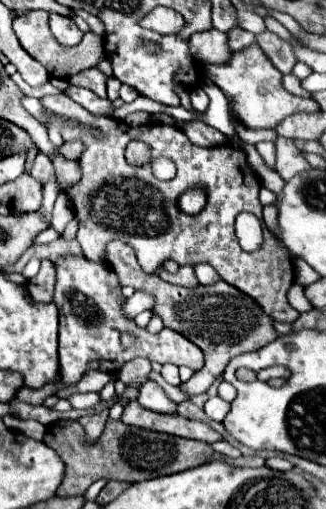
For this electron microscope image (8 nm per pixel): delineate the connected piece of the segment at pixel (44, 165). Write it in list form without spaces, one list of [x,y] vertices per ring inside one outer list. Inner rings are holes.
[[[38,153],[38,155],[34,157],[34,161],[32,161],[32,169],[30,169],[30,175],[36,177],[36,179],[40,179],[42,183],[46,183],[46,181],[50,181],[50,179],[56,179],[56,173],[54,173],[54,165],[52,165],[52,161],[50,161],[46,155],[42,155],[42,153]]]

